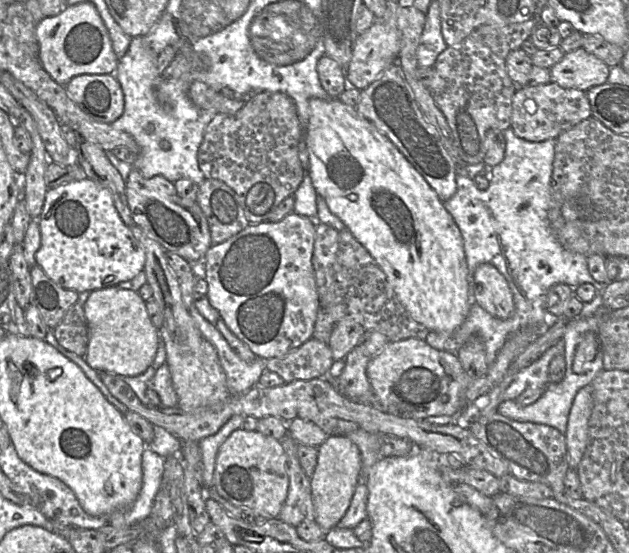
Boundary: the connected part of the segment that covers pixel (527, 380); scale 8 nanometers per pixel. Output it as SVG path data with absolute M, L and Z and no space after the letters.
M562 338L546 350L536 361L521 369L503 393L503 401L515 400L526 389L546 388L549 383L549 364L554 356L565 355Z

